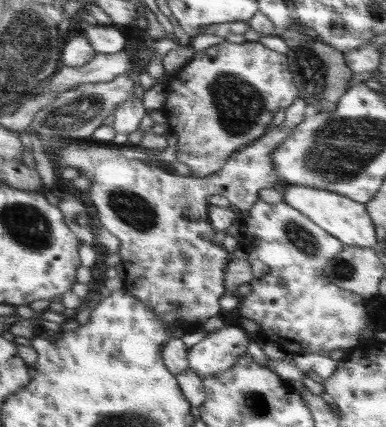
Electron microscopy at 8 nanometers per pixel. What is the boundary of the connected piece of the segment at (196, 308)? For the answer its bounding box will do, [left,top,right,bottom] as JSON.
[45,96,307,331]

